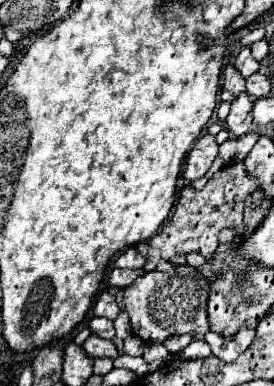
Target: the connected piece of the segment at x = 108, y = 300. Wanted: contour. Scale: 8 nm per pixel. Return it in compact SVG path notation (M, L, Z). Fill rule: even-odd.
M102 292L94 304L94 316L104 316L108 320L116 320L120 314L120 306L116 304L116 298L108 292Z

